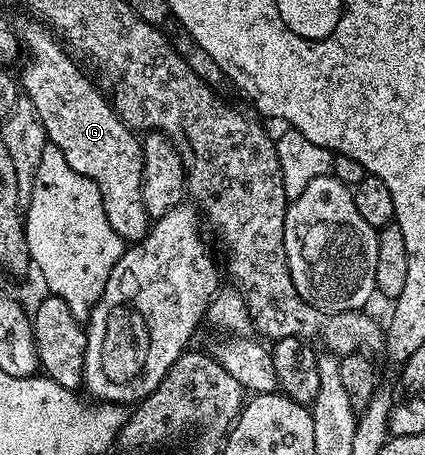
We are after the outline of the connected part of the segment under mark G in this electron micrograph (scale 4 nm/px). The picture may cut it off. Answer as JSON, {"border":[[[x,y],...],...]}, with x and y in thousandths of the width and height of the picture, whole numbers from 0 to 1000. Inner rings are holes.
{"border":[[[75,42],[42,59],[54,101],[75,110],[75,132],[42,158],[45,189],[80,231],[115,316],[141,330],[174,380],[193,380],[231,407],[231,424],[240,424],[240,459],[249,459],[259,503],[268,503],[287,527],[327,530],[348,514],[353,497],[344,451],[334,442],[332,308],[322,290],[299,279],[264,242],[247,202],[233,189],[226,193],[179,149],[144,88],[96,48]]]}

